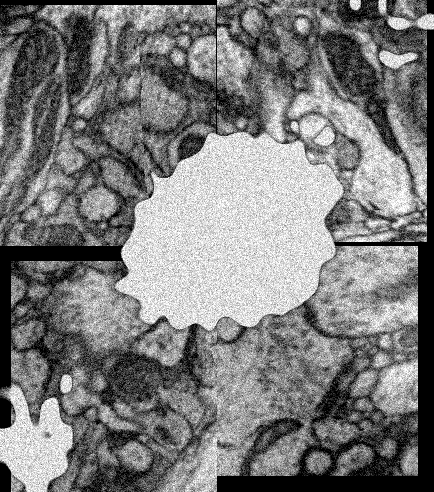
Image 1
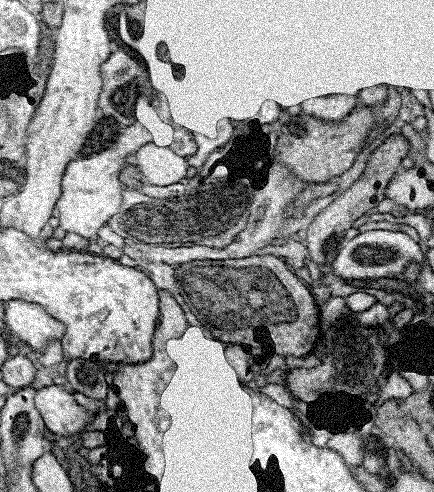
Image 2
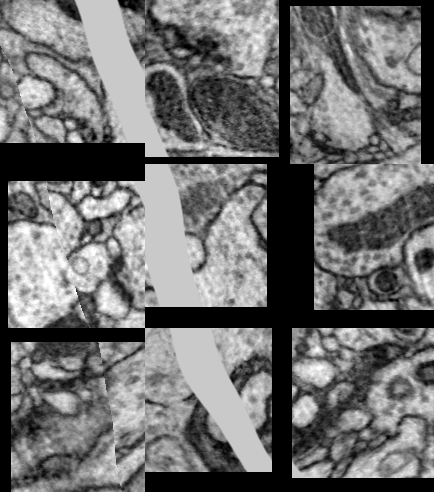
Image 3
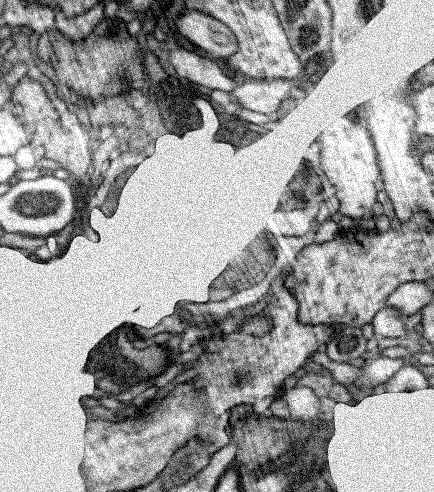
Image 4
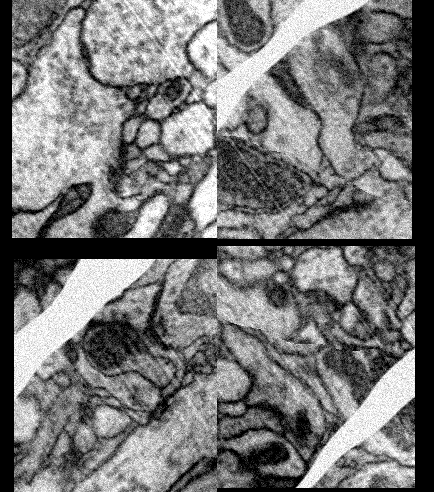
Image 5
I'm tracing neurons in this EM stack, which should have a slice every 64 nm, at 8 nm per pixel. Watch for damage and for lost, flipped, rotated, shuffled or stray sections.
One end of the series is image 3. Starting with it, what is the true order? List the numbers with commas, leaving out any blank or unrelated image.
3, 1, 5, 2, 4

